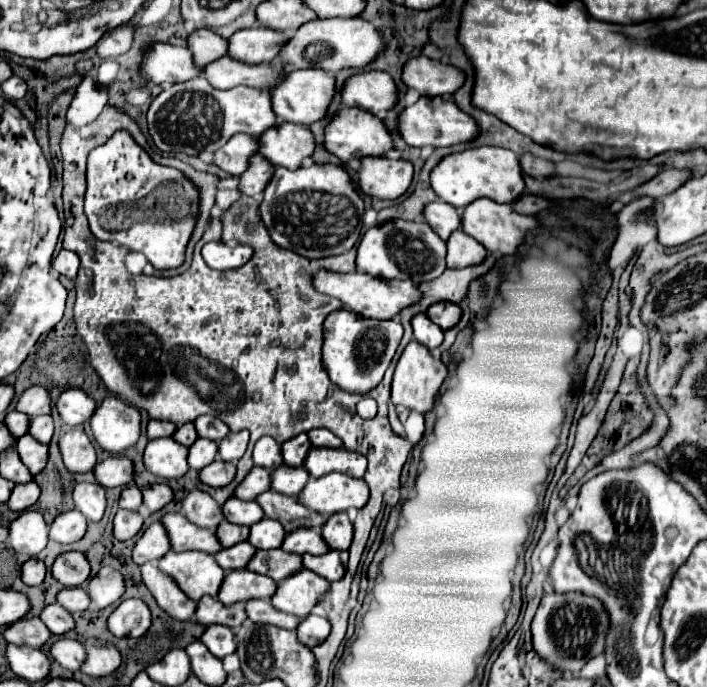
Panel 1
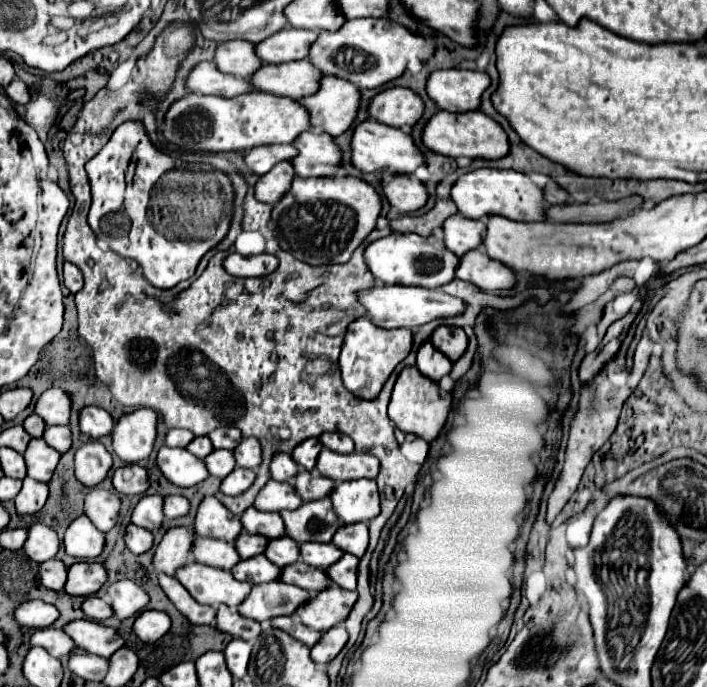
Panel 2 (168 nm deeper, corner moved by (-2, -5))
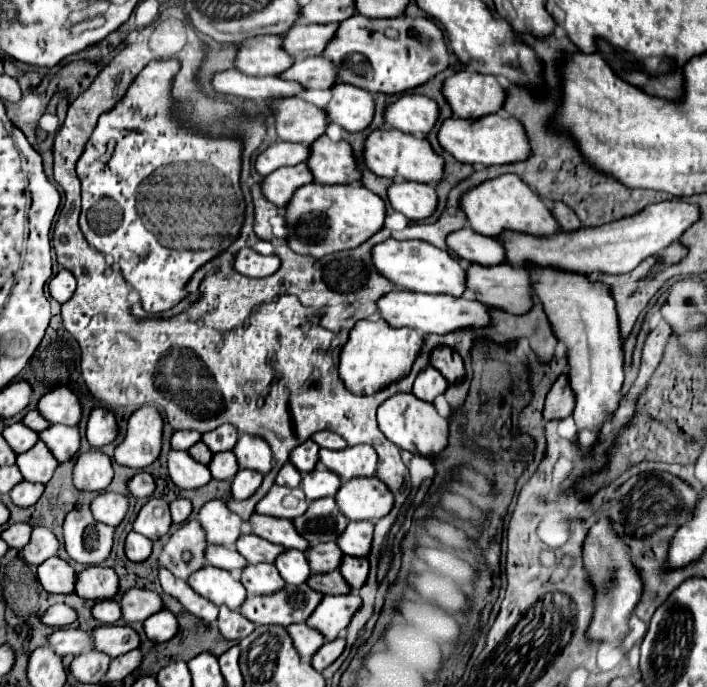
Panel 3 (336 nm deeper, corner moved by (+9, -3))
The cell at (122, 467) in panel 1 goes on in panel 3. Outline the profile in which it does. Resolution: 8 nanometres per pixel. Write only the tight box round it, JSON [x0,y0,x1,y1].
[128,471,154,497]

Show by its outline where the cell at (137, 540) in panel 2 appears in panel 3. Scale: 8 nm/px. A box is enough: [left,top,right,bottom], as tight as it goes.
[124,531,152,561]

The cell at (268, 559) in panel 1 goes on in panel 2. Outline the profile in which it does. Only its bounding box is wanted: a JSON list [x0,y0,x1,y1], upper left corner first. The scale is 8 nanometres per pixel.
[281,561,333,593]

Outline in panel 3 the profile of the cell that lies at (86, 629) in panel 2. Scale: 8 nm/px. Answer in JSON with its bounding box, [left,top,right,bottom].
[90,625,140,657]

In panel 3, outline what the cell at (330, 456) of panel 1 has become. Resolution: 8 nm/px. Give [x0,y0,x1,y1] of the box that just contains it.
[320,445,378,481]

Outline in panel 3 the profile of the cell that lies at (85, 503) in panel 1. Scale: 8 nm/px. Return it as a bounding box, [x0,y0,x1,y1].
[90,491,128,527]

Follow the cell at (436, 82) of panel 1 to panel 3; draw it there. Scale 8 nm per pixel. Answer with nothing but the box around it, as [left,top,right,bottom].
[442,71,504,119]

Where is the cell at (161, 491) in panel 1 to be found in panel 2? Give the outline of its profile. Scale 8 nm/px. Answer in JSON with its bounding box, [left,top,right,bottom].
[165,495,189,519]

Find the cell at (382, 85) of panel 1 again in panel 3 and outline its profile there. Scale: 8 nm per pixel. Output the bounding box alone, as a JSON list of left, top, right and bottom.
[384,93,438,135]

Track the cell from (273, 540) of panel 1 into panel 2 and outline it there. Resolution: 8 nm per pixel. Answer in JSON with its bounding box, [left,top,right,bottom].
[265,537,299,567]

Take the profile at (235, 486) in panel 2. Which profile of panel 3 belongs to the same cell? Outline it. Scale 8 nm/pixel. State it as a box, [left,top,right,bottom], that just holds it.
[230,469,262,501]

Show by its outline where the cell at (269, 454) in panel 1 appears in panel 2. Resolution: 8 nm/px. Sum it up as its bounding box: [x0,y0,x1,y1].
[271,455,299,481]

